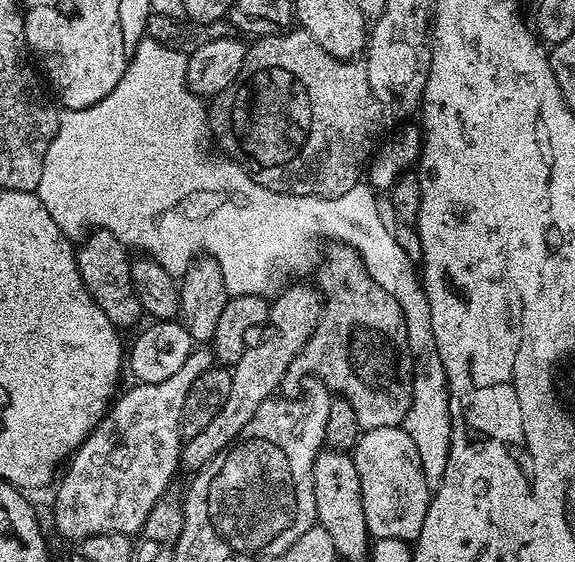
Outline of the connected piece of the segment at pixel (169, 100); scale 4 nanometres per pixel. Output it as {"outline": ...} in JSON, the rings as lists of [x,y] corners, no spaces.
{"outline":[[[147,38],[141,39],[139,46],[133,51],[130,66],[126,70],[126,74],[122,74],[122,82],[118,82],[118,86],[114,86],[114,90],[110,90],[110,94],[106,94],[106,98],[102,98],[102,102],[89,108],[74,108],[73,112],[73,116],[68,116],[68,120],[64,120],[59,139],[53,144],[47,160],[44,161],[42,178],[35,191],[36,195],[40,197],[42,206],[46,206],[50,218],[54,218],[54,222],[58,222],[58,226],[69,238],[83,237],[89,231],[90,226],[93,229],[105,228],[110,230],[110,234],[114,234],[114,238],[122,241],[125,248],[129,250],[141,248],[144,251],[141,253],[145,257],[156,260],[158,266],[162,266],[162,270],[166,270],[166,274],[177,278],[183,277],[184,271],[192,265],[197,254],[203,254],[205,257],[218,262],[229,297],[242,295],[267,297],[268,292],[273,291],[272,293],[275,293],[277,291],[276,284],[281,283],[280,285],[283,285],[285,283],[283,280],[287,276],[292,276],[295,272],[308,272],[312,267],[313,271],[322,256],[320,236],[333,236],[336,239],[333,241],[349,248],[355,248],[360,253],[360,260],[364,263],[364,268],[370,274],[370,278],[374,278],[378,282],[378,286],[382,286],[382,290],[386,290],[386,294],[390,294],[390,298],[394,298],[394,302],[398,302],[398,306],[402,306],[402,314],[406,318],[408,349],[413,360],[413,378],[410,410],[406,414],[402,427],[404,432],[410,434],[411,440],[414,441],[414,447],[418,449],[418,458],[422,458],[422,474],[426,474],[428,487],[435,490],[446,474],[446,458],[450,454],[452,419],[448,405],[448,379],[444,373],[442,358],[438,354],[434,342],[434,330],[430,326],[430,306],[424,293],[421,277],[418,275],[417,265],[410,258],[406,258],[406,250],[402,250],[402,246],[398,246],[398,242],[394,242],[394,238],[390,238],[386,226],[382,226],[382,218],[378,218],[378,206],[376,205],[377,193],[367,183],[361,182],[355,184],[350,190],[346,190],[346,194],[342,194],[336,200],[323,200],[317,196],[289,197],[256,183],[235,160],[227,159],[219,151],[214,150],[214,141],[208,127],[208,108],[205,101],[188,86],[188,56],[178,50],[170,50],[170,46],[162,46]]]}

